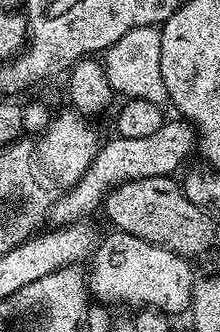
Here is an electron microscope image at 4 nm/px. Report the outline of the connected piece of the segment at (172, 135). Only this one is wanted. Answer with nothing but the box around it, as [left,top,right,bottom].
[51,118,195,226]

